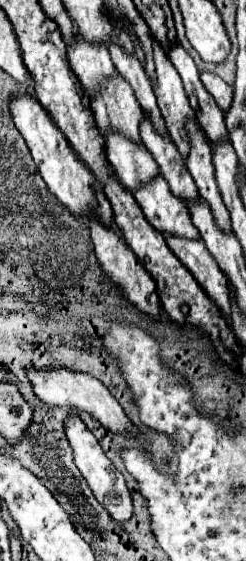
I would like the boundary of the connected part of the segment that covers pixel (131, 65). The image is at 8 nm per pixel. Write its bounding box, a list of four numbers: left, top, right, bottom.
[109,41,169,135]

